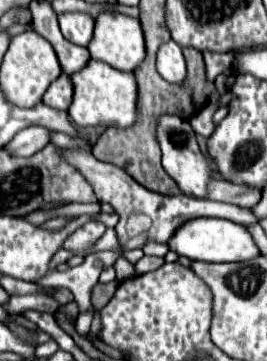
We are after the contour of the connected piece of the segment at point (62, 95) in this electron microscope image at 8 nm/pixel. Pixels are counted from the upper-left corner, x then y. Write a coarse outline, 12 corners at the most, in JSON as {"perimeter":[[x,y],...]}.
{"perimeter":[[62,74],[42,96],[42,104],[68,110],[72,84]]}

